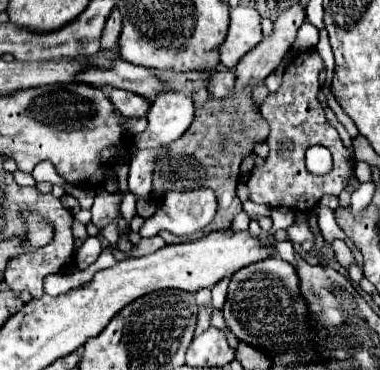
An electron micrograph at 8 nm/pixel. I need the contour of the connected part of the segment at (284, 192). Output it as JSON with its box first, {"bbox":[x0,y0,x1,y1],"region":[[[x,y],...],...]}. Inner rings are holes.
{"bbox":[247,50,349,212],"region":[[[307,50],[297,54],[297,58],[289,64],[283,74],[281,88],[265,98],[260,112],[267,120],[271,132],[267,138],[269,156],[263,168],[253,168],[247,186],[251,192],[251,200],[271,206],[271,208],[289,208],[293,212],[307,212],[317,206],[321,196],[333,194],[339,196],[343,192],[345,180],[349,176],[349,152],[345,150],[339,132],[327,124],[323,106],[319,102],[319,74],[323,70],[323,60],[317,50]],[[321,144],[329,148],[333,154],[333,170],[325,176],[311,176],[305,168],[305,150]]]}

